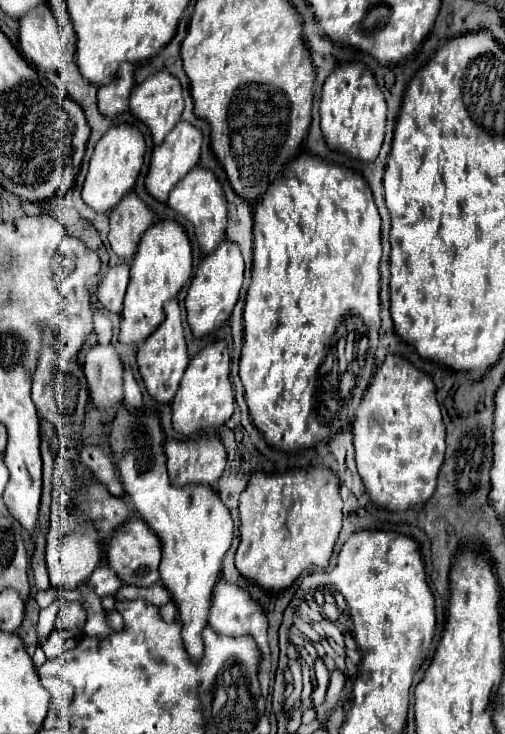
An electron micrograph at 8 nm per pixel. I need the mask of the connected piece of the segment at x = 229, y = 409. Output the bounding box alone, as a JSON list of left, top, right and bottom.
[173,340,235,436]

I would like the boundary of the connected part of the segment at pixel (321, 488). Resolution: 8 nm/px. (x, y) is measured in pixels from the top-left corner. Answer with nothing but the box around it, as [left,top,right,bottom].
[235,468,343,592]

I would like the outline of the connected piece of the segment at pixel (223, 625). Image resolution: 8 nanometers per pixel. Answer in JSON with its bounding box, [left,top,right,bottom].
[207,574,269,688]

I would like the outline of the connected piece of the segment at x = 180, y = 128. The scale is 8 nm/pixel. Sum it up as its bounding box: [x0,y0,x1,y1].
[145,120,203,202]

